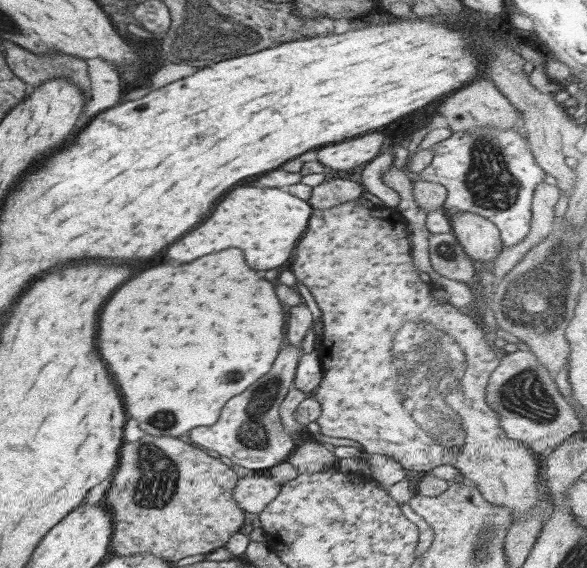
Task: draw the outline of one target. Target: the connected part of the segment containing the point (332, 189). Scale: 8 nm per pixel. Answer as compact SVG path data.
M345 178L332 179L312 189L310 205L316 209L330 208L360 198L364 193L365 188L361 183Z

